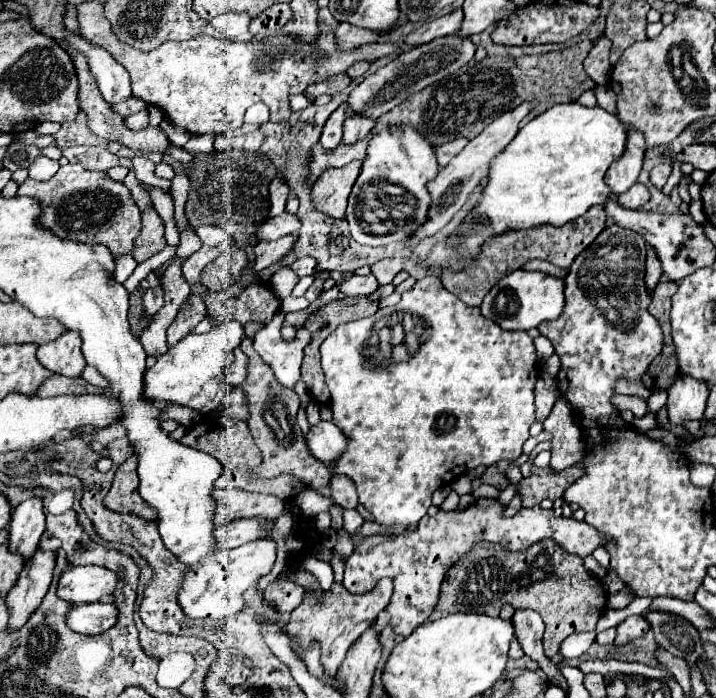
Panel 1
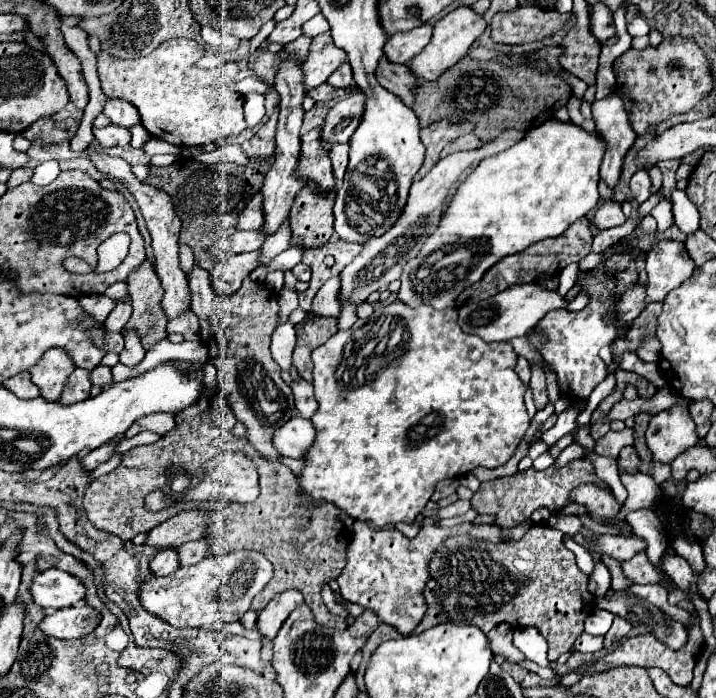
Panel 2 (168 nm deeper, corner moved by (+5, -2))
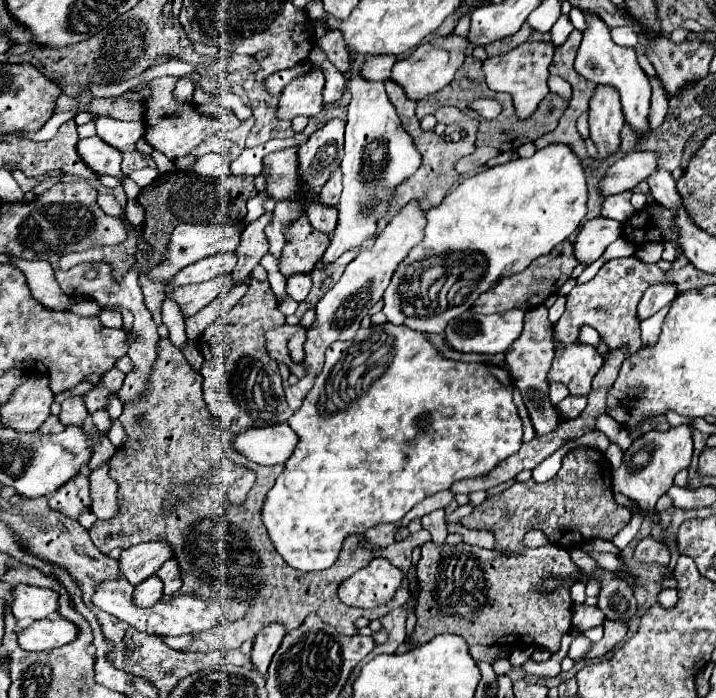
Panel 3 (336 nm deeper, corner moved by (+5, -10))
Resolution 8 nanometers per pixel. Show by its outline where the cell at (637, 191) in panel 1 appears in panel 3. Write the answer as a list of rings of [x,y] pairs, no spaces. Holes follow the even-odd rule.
[[[596,217],[580,227],[576,239],[572,241],[574,255],[580,265],[592,265],[606,251],[606,247],[620,237],[622,237],[622,223]]]

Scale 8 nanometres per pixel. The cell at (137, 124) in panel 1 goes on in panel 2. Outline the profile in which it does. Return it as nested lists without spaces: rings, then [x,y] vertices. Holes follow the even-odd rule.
[[[114,123],[104,127],[104,129],[94,129],[94,137],[102,147],[114,147],[114,145],[128,145],[132,135],[130,129],[126,127],[116,127]]]

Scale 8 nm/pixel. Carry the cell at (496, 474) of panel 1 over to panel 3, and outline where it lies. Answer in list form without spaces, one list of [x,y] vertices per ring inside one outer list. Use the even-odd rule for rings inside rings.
[[[574,447],[564,455],[562,469],[556,473],[554,479],[550,479],[546,483],[536,483],[532,479],[526,483],[514,483],[510,489],[488,497],[482,505],[476,505],[474,511],[460,521],[460,525],[468,527],[468,529],[492,531],[496,537],[494,551],[508,553],[508,555],[520,555],[526,551],[522,539],[532,529],[540,529],[548,537],[550,543],[562,545],[564,549],[580,547],[582,543],[586,543],[590,539],[610,541],[632,519],[632,513],[626,507],[618,507],[618,503],[614,501],[610,479],[612,479],[612,467],[602,451],[592,449],[592,447]]]

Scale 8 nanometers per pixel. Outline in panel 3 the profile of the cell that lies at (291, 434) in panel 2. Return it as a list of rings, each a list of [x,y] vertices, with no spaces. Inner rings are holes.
[[[288,423],[256,427],[234,437],[232,449],[258,465],[284,465],[298,443],[298,435]]]

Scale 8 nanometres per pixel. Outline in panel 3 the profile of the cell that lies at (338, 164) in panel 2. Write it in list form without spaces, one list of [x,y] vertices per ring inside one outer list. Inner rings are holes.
[[[334,171],[334,175],[328,179],[328,183],[324,185],[322,193],[320,193],[320,203],[328,203],[328,205],[336,205],[340,199],[340,191],[342,191],[342,171]]]

